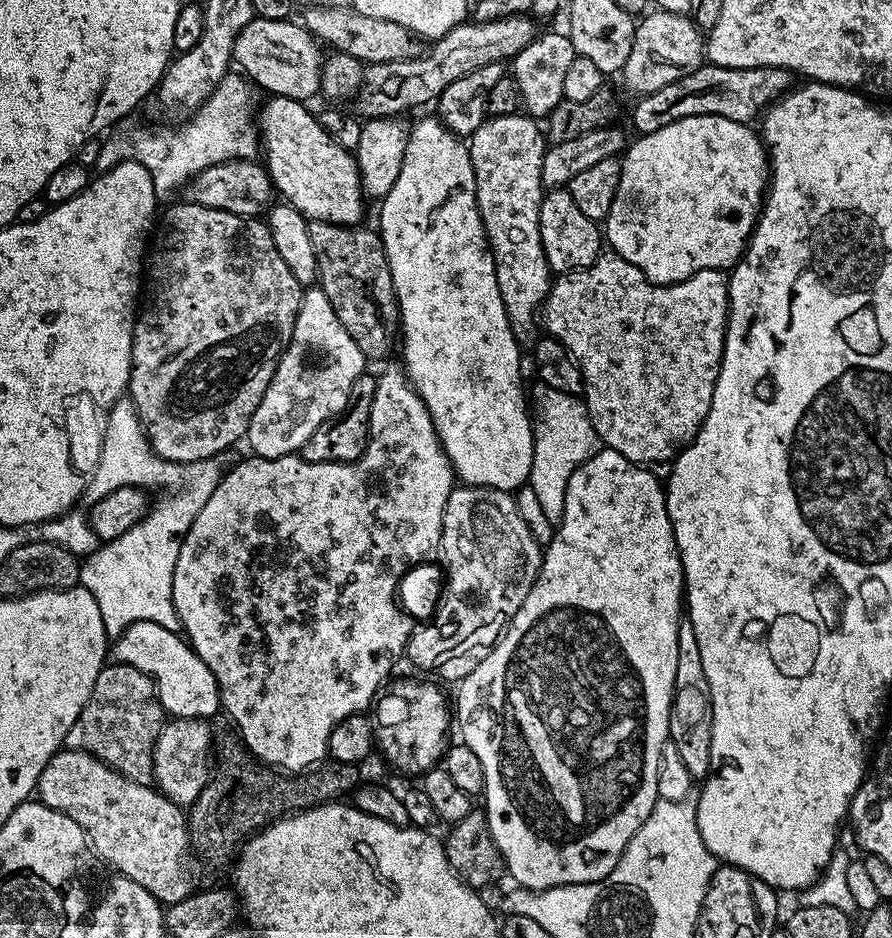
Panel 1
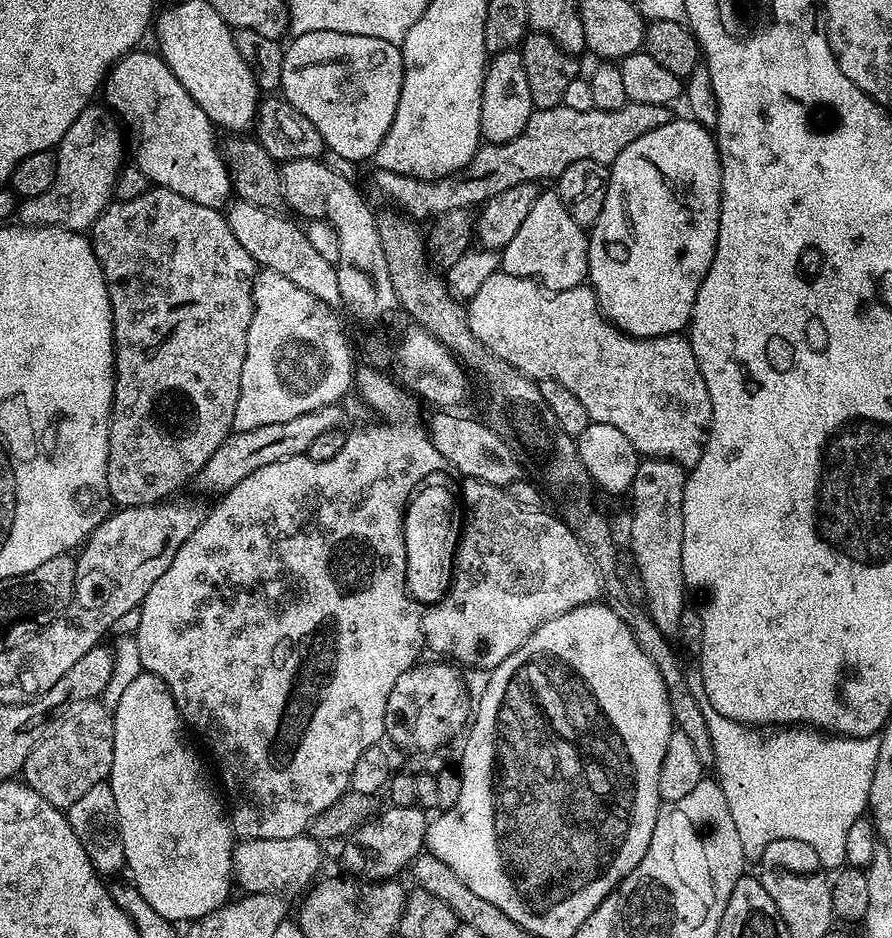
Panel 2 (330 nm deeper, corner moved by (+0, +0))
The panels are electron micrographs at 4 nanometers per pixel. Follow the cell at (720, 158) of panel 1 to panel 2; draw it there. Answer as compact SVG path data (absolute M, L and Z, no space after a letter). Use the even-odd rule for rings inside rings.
M670 118L662 126L650 130L650 134L634 138L634 142L630 142L630 146L626 146L626 150L622 150L622 154L618 154L618 158L612 161L608 173L606 202L602 202L602 214L598 214L598 222L592 225L588 238L587 283L596 294L600 311L612 327L619 328L625 336L636 336L640 340L652 340L656 336L675 336L683 333L691 325L698 290L710 270L710 262L714 262L716 253L720 221L720 155L716 149L716 137L696 120L683 119Z

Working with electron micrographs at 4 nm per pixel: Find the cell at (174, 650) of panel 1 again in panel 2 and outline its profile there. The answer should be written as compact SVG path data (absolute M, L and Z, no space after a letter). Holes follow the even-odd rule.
M141 671L139 675L121 690L116 708L114 704L114 762L106 781L114 790L114 802L118 806L126 872L132 875L130 883L138 894L144 896L162 918L171 922L200 920L229 903L233 895L234 833L217 785L214 780L212 785L199 754L184 737L186 725L166 682L146 671Z

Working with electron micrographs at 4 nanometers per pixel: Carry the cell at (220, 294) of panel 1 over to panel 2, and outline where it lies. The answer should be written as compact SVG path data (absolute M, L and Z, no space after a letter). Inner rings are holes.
M155 186L149 187L138 198L116 200L105 208L90 229L92 249L102 266L106 278L106 290L110 294L112 311L112 342L116 346L116 381L112 395L112 419L108 421L108 465L106 482L108 494L113 505L120 508L133 508L158 504L175 497L184 483L191 481L199 474L206 462L222 446L222 442L233 432L234 410L238 407L238 390L242 386L242 362L246 362L246 334L250 330L250 318L254 314L252 287L256 281L258 265L250 254L234 238L230 230L227 215L219 208L198 206L174 190Z

